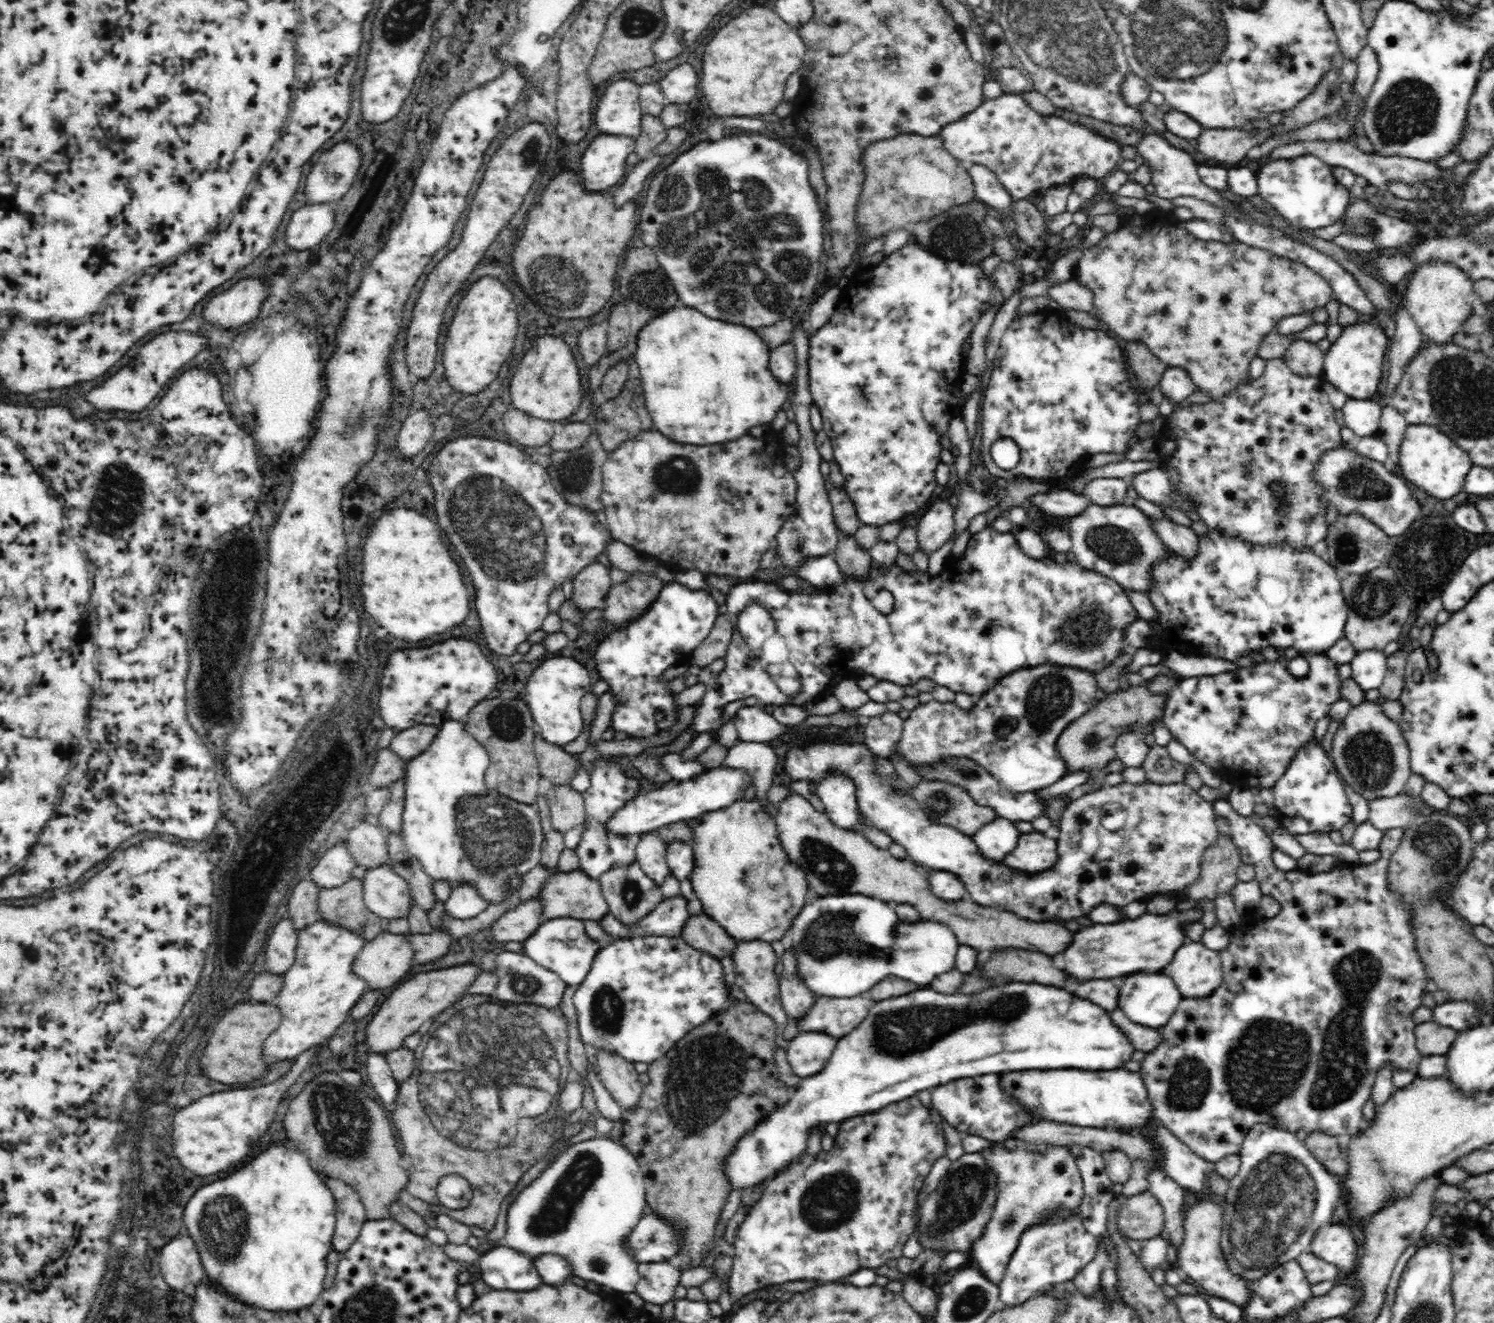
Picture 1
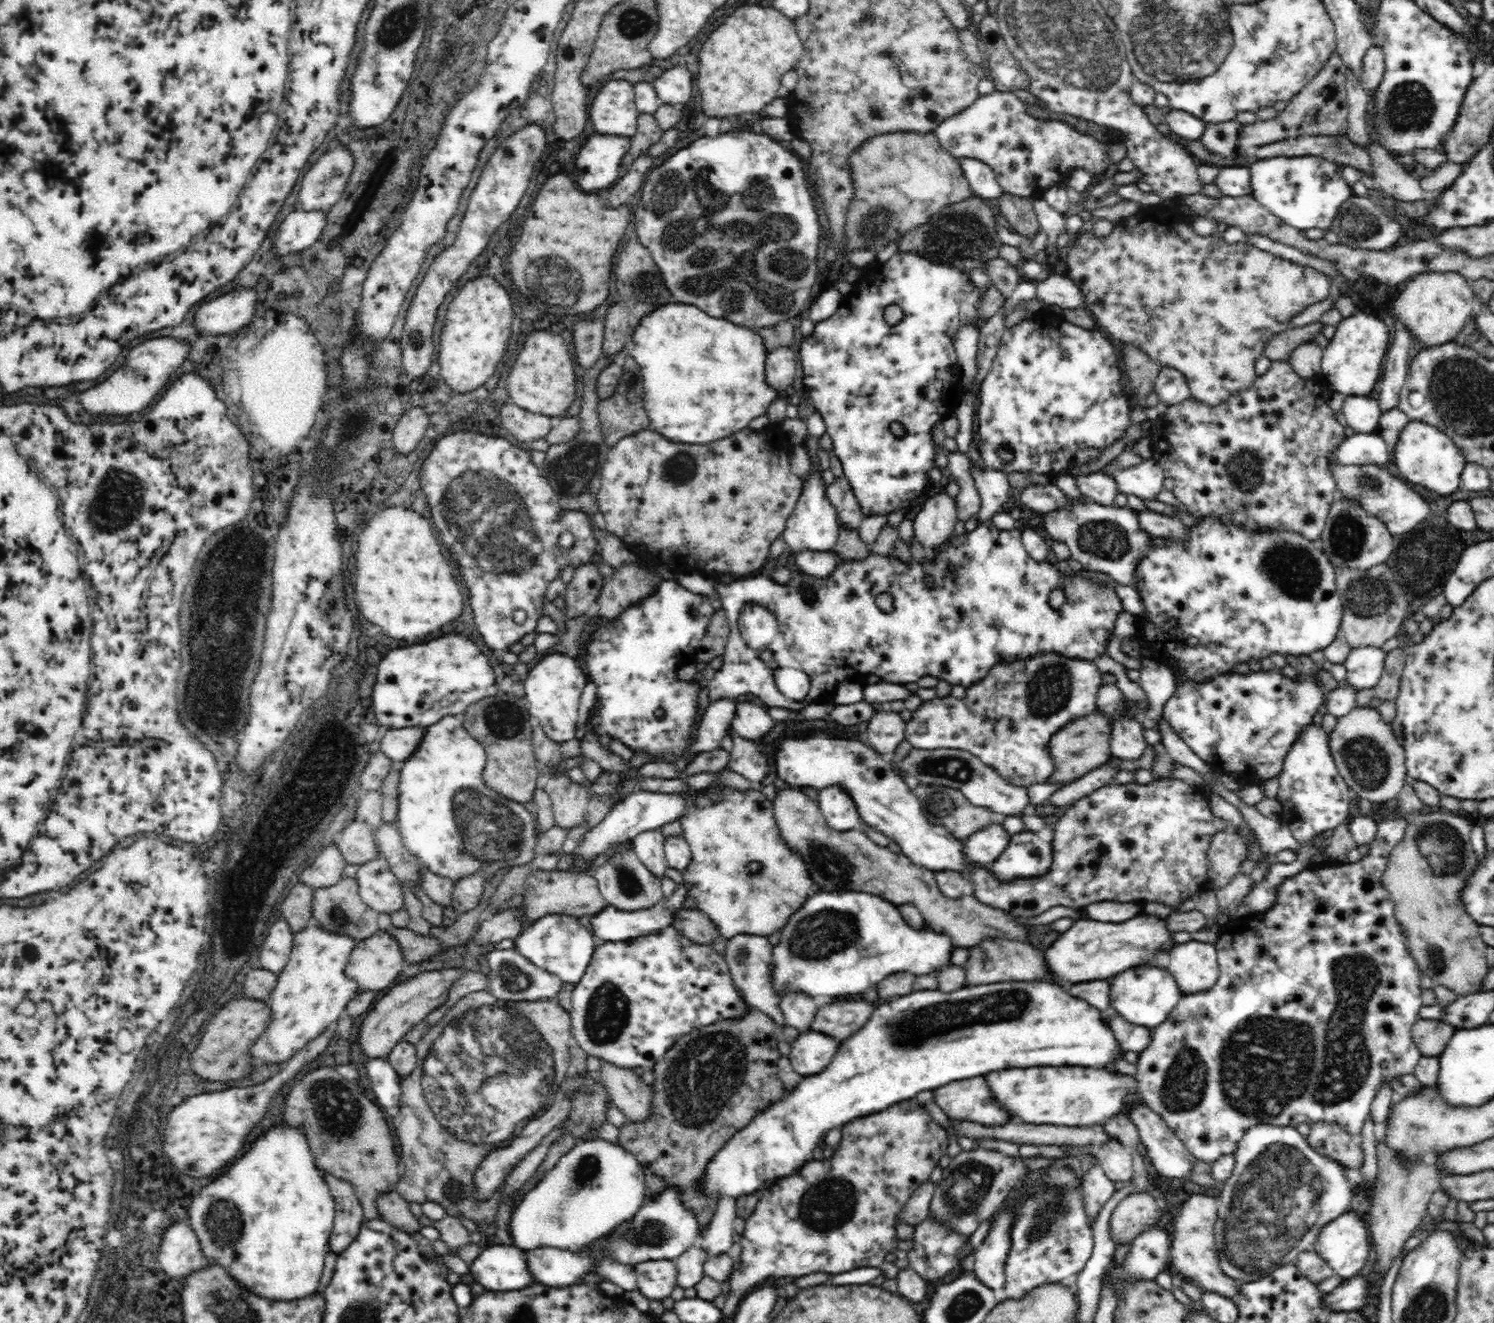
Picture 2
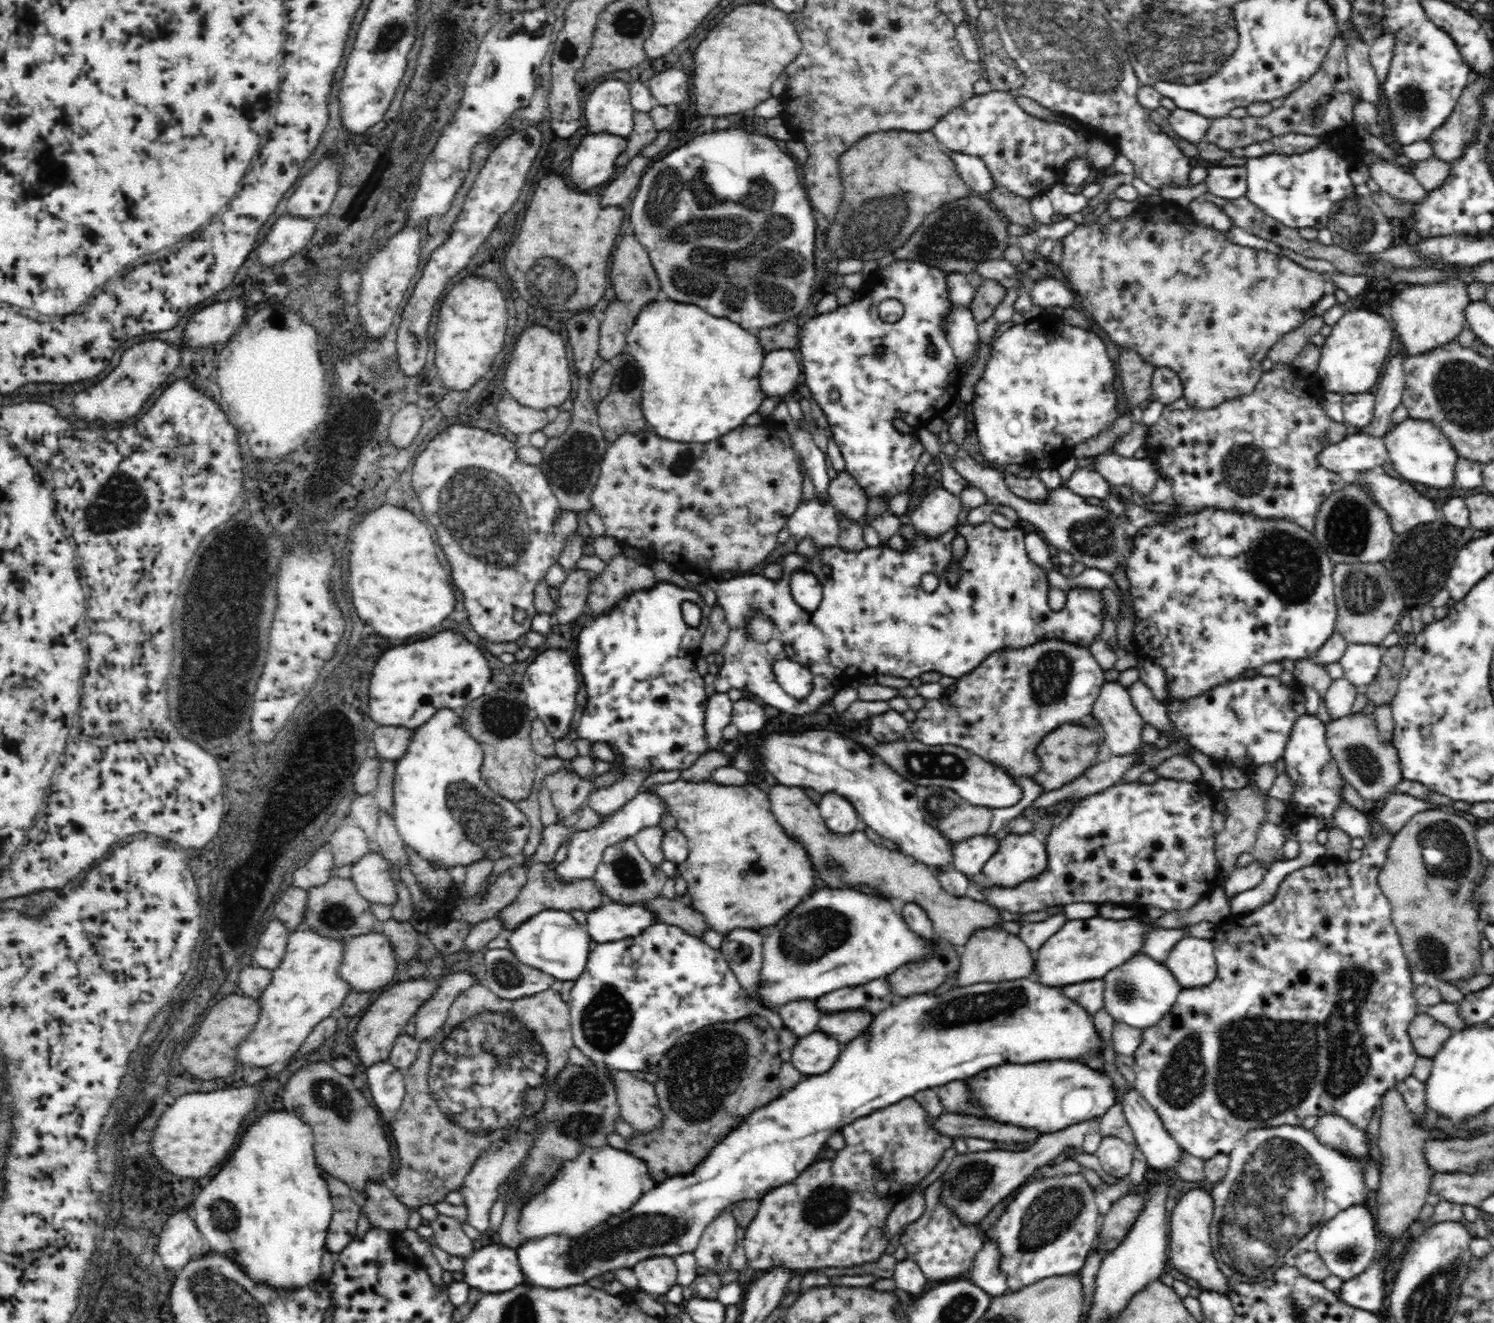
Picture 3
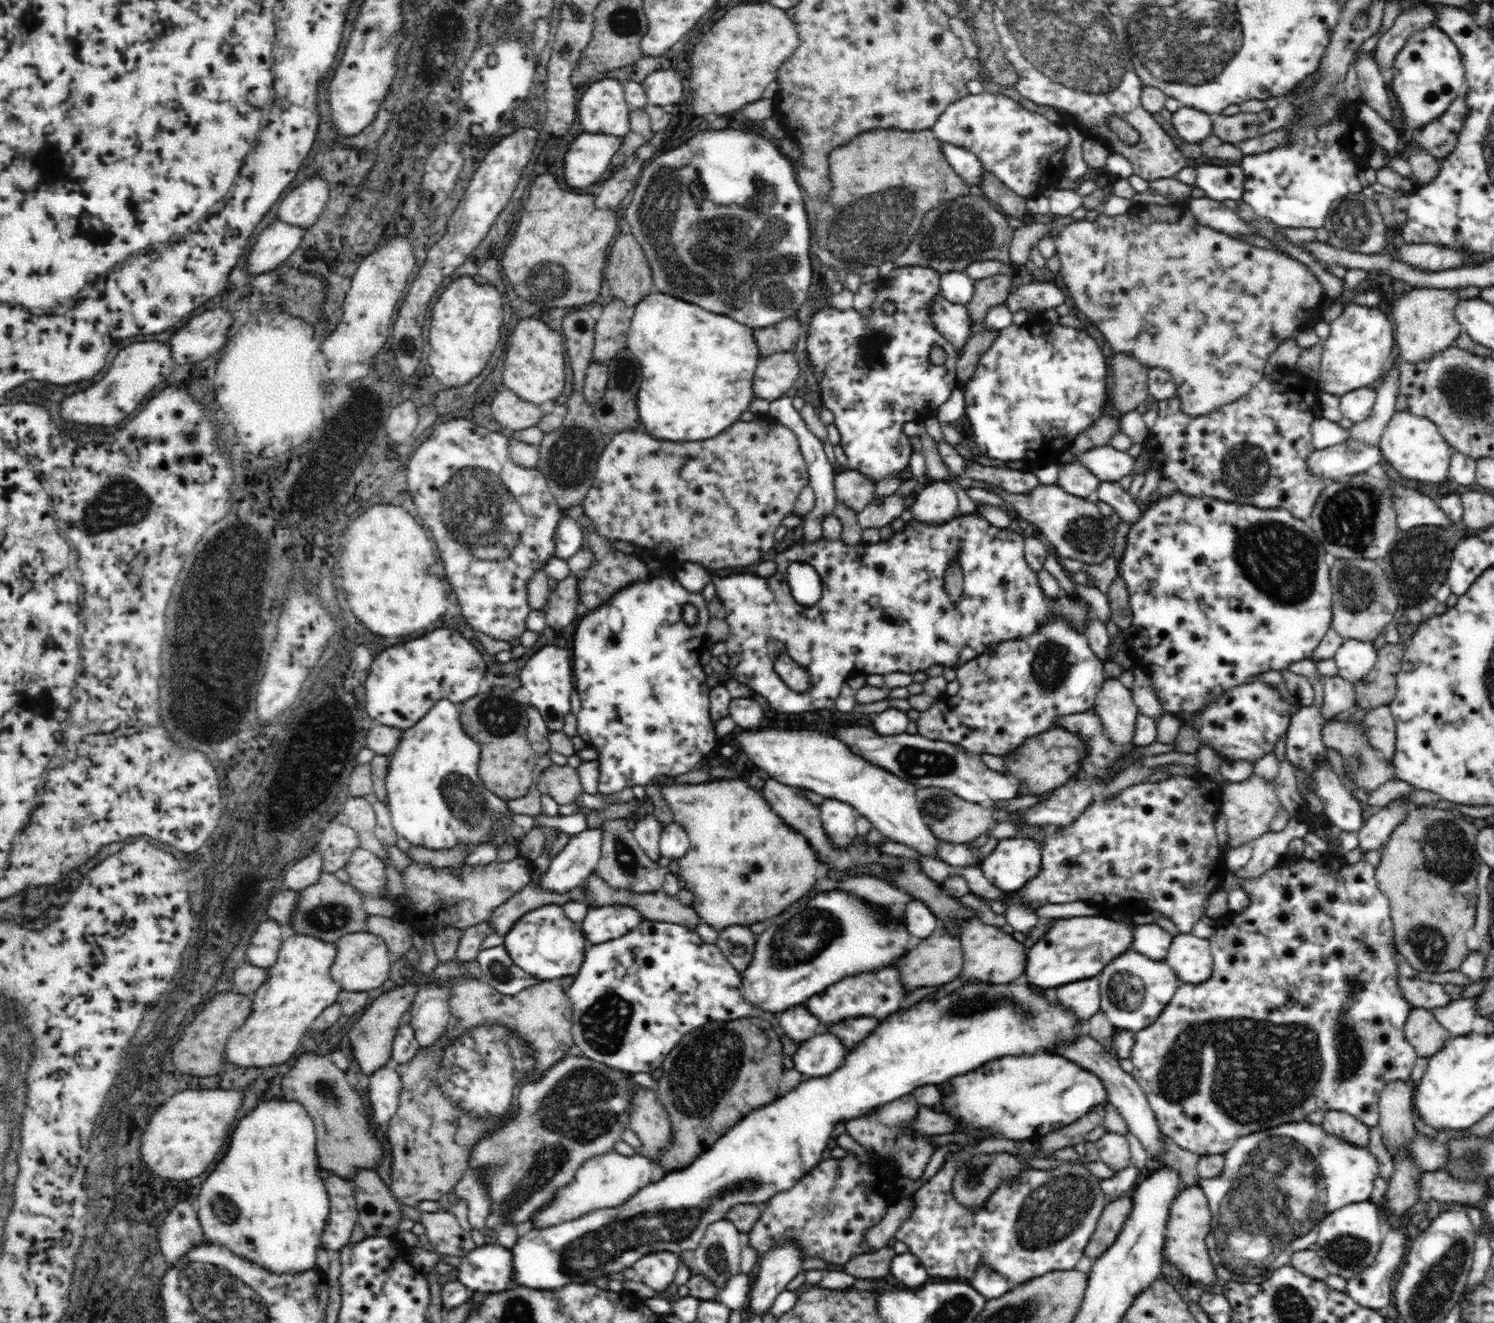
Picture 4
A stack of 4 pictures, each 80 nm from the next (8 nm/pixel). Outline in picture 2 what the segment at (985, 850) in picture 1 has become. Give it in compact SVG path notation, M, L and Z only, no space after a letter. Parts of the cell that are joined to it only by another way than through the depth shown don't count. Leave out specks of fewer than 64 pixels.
M998 818L988 827L982 828L964 840L968 861L974 865L990 866L1003 854L1011 836L1012 834L1008 833Z

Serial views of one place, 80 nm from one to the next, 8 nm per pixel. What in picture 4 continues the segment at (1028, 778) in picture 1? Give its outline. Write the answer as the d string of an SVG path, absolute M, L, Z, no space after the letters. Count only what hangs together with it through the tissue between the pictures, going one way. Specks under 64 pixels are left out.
M1062 617L1044 621L1030 636L994 645L992 654L981 654L956 671L958 692L947 703L936 699L928 710L920 711L917 734L1001 759L1024 741L1051 730L1057 717L1093 708L1106 679L1104 663L1090 648L1087 636L1066 625Z

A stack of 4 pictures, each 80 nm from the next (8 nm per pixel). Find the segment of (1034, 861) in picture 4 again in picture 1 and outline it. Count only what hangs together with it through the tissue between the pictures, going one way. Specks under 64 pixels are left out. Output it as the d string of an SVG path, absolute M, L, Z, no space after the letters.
M1022 834L1014 852L1003 858L1006 867L1028 873L1044 872L1058 860L1058 841L1044 834Z

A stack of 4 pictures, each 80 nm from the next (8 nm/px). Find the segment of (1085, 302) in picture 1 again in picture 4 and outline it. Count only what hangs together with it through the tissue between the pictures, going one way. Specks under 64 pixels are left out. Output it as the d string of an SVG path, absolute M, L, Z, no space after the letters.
M1039 277L1028 285L1018 285L1006 300L1006 305L1013 314L1017 310L1026 309L1041 315L1067 304L1066 293L1058 285Z

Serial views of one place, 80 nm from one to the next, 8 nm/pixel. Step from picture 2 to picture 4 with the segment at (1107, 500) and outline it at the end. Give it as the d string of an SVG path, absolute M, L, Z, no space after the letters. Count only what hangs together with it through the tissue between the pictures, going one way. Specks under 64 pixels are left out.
M1067 463L1059 466L1057 485L1068 494L1087 500L1095 499L1101 482L1102 480L1082 463Z

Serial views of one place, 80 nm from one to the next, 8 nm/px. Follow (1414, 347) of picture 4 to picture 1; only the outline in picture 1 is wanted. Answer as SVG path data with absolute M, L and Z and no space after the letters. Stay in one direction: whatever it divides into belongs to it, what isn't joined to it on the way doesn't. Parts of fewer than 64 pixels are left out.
M1429 261L1413 272L1402 304L1410 311L1419 332L1428 336L1432 342L1442 344L1453 338L1462 324L1474 314L1473 302L1477 297L1473 283L1470 277L1454 264Z

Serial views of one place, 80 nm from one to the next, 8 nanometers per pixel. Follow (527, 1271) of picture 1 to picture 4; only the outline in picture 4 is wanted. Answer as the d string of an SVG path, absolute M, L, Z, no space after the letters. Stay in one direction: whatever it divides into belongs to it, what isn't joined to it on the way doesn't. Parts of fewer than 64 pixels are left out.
M485 1244L467 1252L455 1271L458 1281L473 1291L506 1291L512 1279L511 1250Z

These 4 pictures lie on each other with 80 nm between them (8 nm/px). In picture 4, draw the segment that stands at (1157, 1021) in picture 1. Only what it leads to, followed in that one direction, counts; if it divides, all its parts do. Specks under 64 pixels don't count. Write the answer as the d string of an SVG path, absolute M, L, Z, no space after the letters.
M1132 949L1115 958L1098 976L1101 991L1101 1010L1117 1028L1138 1032L1158 1018L1172 1001L1181 980L1164 960L1157 961Z

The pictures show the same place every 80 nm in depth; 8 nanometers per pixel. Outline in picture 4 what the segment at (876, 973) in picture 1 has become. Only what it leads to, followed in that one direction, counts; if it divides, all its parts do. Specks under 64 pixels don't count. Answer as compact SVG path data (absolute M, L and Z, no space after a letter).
M840 889L814 892L800 904L793 904L781 915L763 922L764 934L756 938L753 961L740 978L740 995L755 1010L782 1012L786 1008L805 1004L812 996L824 992L834 980L854 976L854 972L872 972L874 968L886 968L894 960L909 953L910 933L904 926L887 926L871 907L868 907L858 895Z

